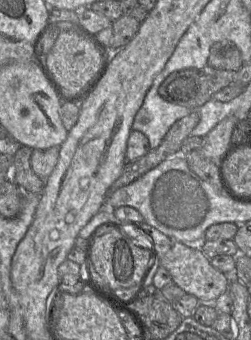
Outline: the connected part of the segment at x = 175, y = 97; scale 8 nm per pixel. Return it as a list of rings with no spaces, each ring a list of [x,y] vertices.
[[[209,66],[177,71],[163,81],[158,93],[170,103],[198,110],[215,93],[235,82],[235,73]]]

